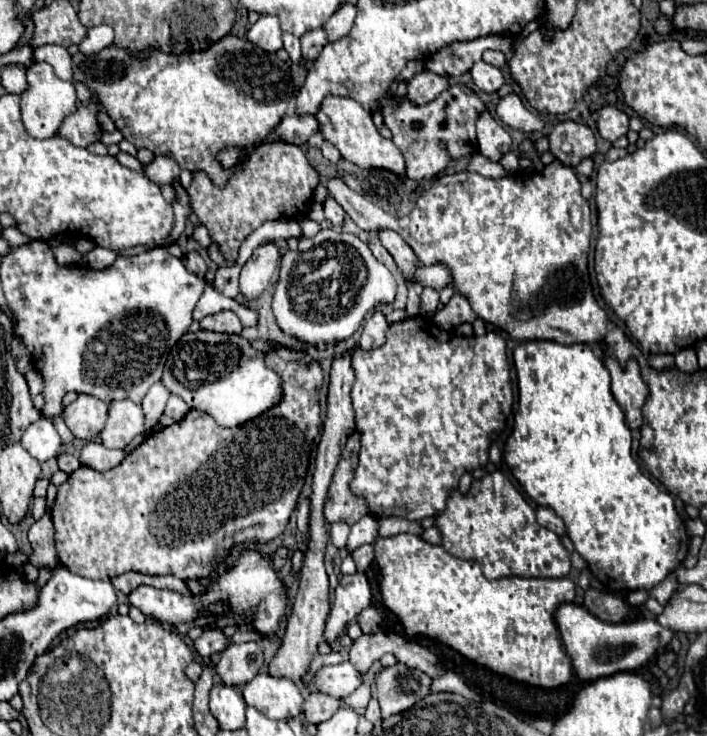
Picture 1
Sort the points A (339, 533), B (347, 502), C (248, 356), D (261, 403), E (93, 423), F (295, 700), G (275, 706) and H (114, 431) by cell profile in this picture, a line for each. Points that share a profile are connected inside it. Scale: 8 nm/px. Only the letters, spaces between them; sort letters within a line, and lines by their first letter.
A
B
C D
E
F G
H

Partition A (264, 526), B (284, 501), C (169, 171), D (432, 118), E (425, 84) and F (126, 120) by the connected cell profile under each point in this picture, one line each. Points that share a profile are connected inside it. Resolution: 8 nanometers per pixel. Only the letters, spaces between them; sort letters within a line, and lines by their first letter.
A B
C
D
E
F

